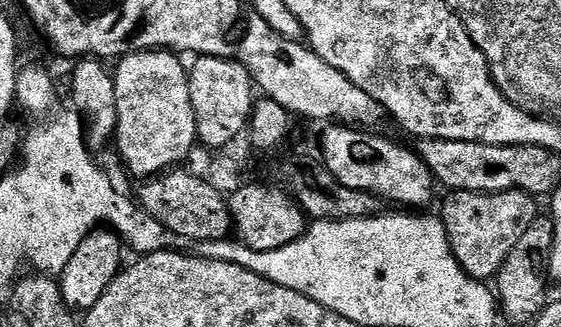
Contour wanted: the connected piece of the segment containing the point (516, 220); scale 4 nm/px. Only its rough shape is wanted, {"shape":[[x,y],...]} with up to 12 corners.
{"shape":[[449,191],[439,218],[472,279],[492,280],[538,218],[525,191]]}

